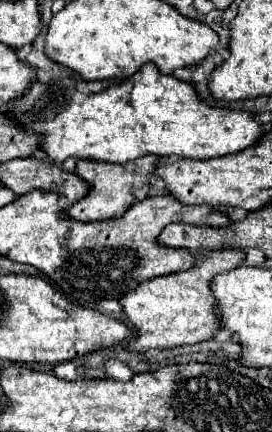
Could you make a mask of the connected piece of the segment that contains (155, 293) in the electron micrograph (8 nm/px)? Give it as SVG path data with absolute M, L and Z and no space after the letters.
M222 248L210 250L202 262L184 272L174 272L158 278L150 278L140 282L134 290L126 292L118 302L122 312L138 330L136 338L132 338L126 348L144 352L150 348L174 348L182 344L198 344L210 340L216 330L220 330L220 316L214 302L214 296L208 288L210 280L226 270L236 268L244 260L242 250Z

